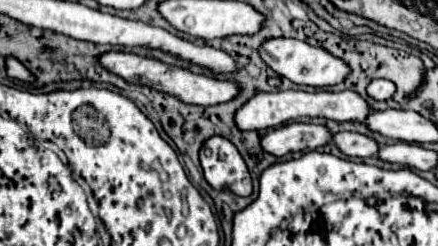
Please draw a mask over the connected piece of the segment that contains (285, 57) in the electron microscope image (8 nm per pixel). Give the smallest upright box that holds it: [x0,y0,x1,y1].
[258,38,350,88]

